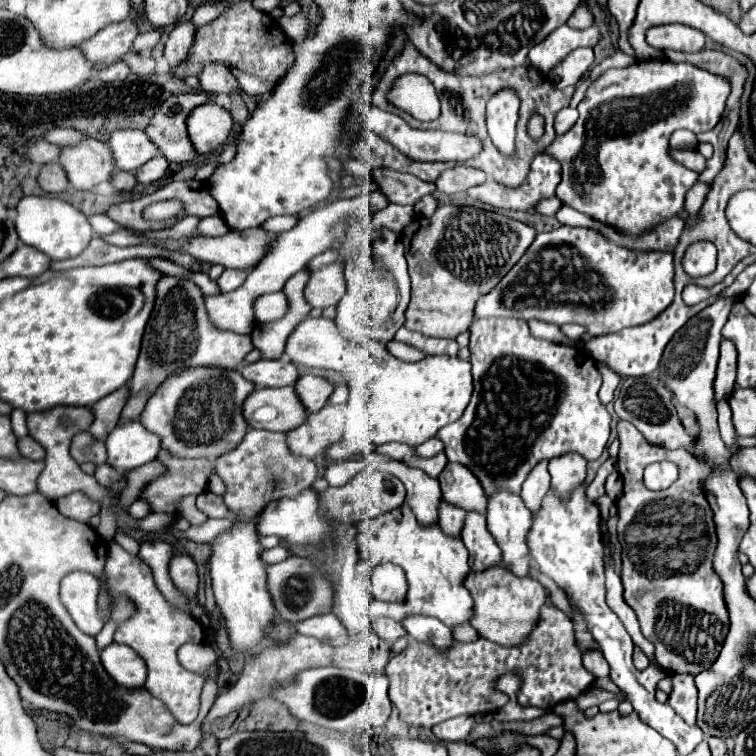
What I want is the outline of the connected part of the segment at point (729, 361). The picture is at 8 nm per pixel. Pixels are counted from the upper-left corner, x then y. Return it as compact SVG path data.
M722 340L720 344L720 360L714 380L714 398L716 402L728 400L734 392L734 380L736 380L736 348L730 340Z

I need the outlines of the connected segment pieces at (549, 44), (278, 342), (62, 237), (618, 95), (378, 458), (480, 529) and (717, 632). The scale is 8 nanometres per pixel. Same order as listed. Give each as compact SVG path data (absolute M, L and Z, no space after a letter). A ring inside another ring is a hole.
M560 26L554 30L546 40L536 44L530 50L530 64L542 74L548 76L548 72L572 50L580 46L594 48L600 40L598 26L590 26L586 30L574 30L570 26Z
M308 270L296 272L282 290L288 296L288 312L280 320L256 324L256 328L252 330L252 334L250 334L252 344L254 344L254 348L258 348L264 354L264 358L270 358L270 360L280 358L284 352L286 338L312 310L308 306L308 302L302 300L302 290L304 290L306 282L308 282Z
M24 196L18 206L16 216L16 232L20 240L28 246L34 246L36 250L50 256L50 260L66 260L78 256L92 238L92 228L88 224L88 218L74 208L70 202L64 202L60 198L48 198L48 196Z
M666 58L638 60L628 68L606 70L590 84L584 100L578 104L580 118L576 124L542 150L562 166L562 182L556 190L558 200L630 236L642 236L672 216L686 220L684 200L686 192L698 182L698 172L684 168L670 156L670 136L678 128L688 128L696 134L712 130L722 118L730 90L728 78L706 72L690 62L672 64Z
M374 450L366 452L362 458L368 468L390 472L402 480L402 484L406 486L406 492L408 492L406 504L414 510L420 524L430 526L430 524L438 522L438 504L442 498L438 480L426 476L426 472L422 472L418 468L410 468L404 462L382 456Z
M466 512L466 520L462 526L462 540L470 550L470 568L480 572L492 568L500 562L502 552L486 528L486 518L480 512Z
M618 422L618 438L620 438L620 454L618 454L618 472L624 480L624 494L616 502L618 506L618 538L622 542L622 584L624 584L624 600L636 612L642 634L656 646L656 660L664 670L672 672L690 672L698 674L712 666L718 658L720 648L724 644L728 632L728 610L722 596L722 580L712 568L714 548L716 548L716 532L712 512L702 488L702 482L714 470L714 464L702 460L690 450L666 450L658 448L644 440L642 434L630 422ZM670 460L678 464L682 470L676 484L668 490L652 492L642 482L642 472L648 464ZM686 562L700 562L696 570L688 572Z

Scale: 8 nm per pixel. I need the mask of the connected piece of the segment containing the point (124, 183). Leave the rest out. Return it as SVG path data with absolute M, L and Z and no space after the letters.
M118 170L118 172L114 172L114 176L112 176L112 186L114 186L116 190L120 190L120 192L130 192L130 190L136 186L136 178L134 178L132 172L122 172L122 170Z

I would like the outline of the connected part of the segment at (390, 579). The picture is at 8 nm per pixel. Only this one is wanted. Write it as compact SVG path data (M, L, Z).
M380 564L372 572L372 596L380 596L380 600L394 602L404 600L406 596L406 576L402 568L394 564Z

